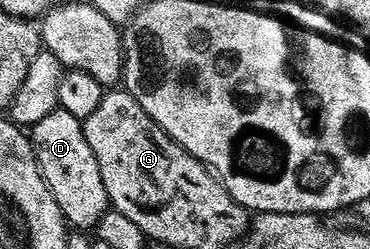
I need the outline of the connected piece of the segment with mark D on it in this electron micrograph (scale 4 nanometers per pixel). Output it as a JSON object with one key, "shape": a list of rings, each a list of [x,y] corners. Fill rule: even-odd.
{"shape":[[[56,107],[45,119],[30,126],[29,136],[35,161],[53,199],[57,199],[57,207],[61,207],[63,220],[79,231],[94,230],[101,215],[107,212],[109,202],[105,183],[101,183],[101,167],[97,167],[97,159],[93,159],[93,151],[85,143],[82,120]]]}

